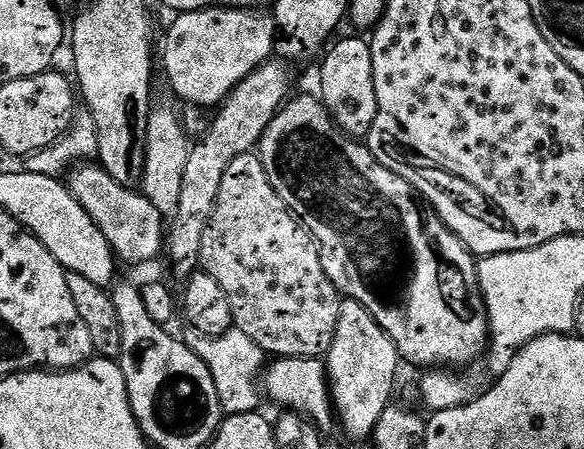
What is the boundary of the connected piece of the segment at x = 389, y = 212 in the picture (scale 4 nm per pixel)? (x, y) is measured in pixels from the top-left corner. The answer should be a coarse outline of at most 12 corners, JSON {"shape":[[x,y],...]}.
{"shape":[[292,97],[257,153],[404,363],[488,353],[476,255]]}

